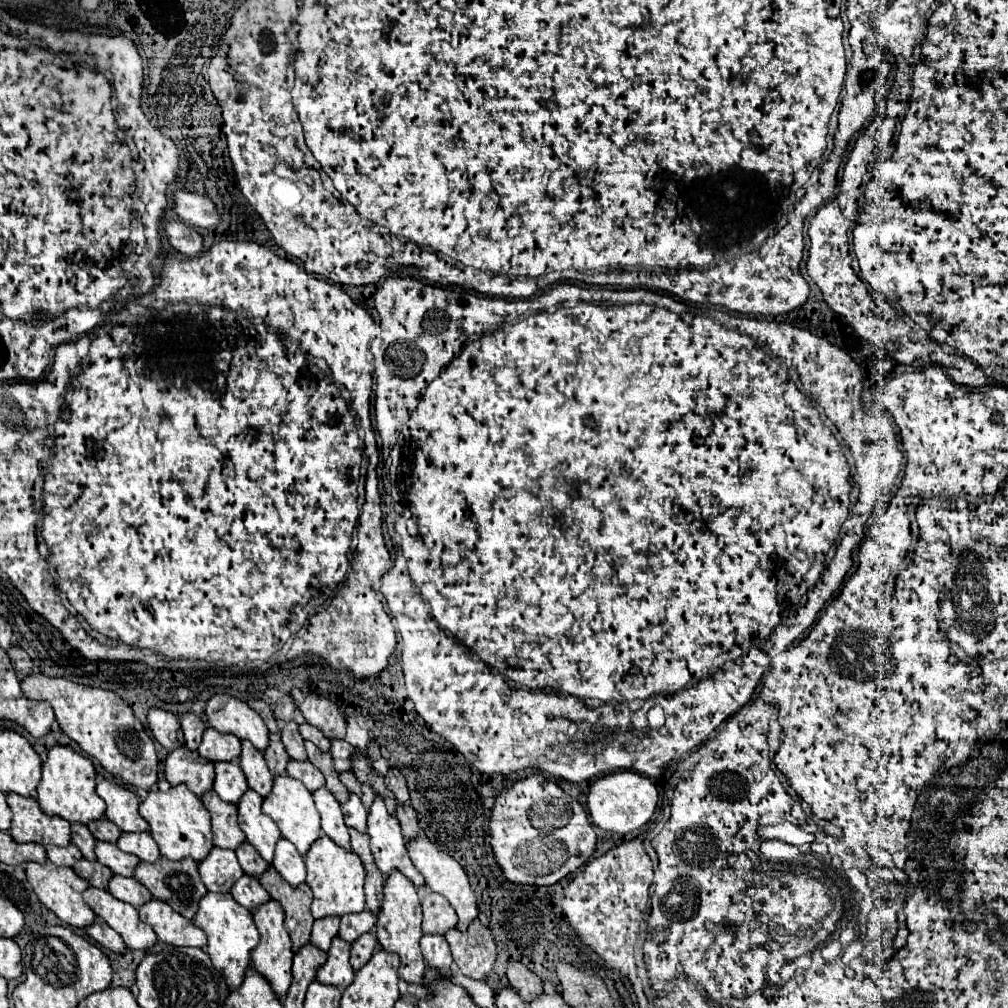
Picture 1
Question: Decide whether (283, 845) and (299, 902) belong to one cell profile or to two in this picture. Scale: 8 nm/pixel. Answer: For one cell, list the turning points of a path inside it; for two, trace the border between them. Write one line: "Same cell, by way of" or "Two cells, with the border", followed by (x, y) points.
Two cells, with the border (271, 867), (274, 867), (275, 871), (292, 888), (298, 888), (298, 886), (305, 883)

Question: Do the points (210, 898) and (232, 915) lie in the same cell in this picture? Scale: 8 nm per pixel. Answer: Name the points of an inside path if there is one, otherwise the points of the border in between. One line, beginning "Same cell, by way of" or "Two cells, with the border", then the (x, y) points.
Same cell, by way of (218, 907)

